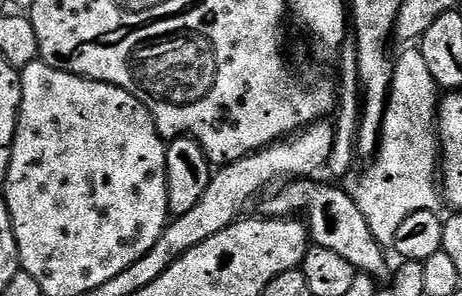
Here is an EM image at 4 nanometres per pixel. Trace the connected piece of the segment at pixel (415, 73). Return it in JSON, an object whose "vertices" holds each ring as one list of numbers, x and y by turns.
{"vertices":[[406,46,402,53,397,53,394,60,394,73,392,74,392,82,390,83,390,93,386,99,386,109,384,110,384,118,382,119,382,139,378,142,378,150,373,157,371,166,367,172,362,172,359,176,354,176,350,181,344,184,347,192,356,202,356,206,360,206,360,214,364,214,364,218,368,221,368,230,372,230,372,238,376,238,376,242,380,242,383,246,393,245,396,238,396,230,400,230,400,225,404,223,404,218,409,218,411,214,420,214,420,210,428,210,429,212,438,212,444,204,444,197,440,191,439,181,436,179,436,169,440,164,440,145,438,142,438,130,436,127,436,109,440,103,440,89,438,83,432,78,432,70,428,70,428,62,424,62,424,54,421,47]]}

